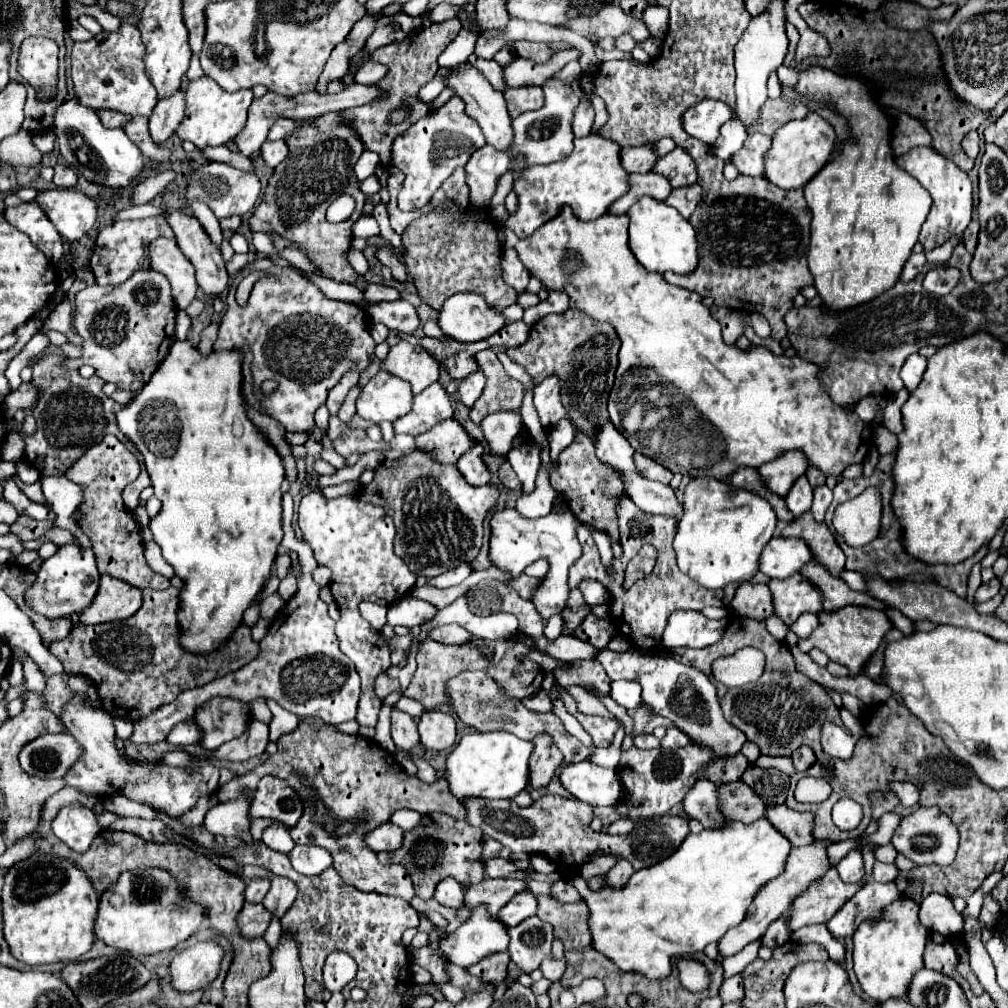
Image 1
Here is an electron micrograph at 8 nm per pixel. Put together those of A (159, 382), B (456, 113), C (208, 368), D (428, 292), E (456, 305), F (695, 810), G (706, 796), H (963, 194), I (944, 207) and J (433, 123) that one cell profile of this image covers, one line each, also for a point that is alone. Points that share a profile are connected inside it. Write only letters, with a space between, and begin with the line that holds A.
A C
B J
D
E
F G
H I

